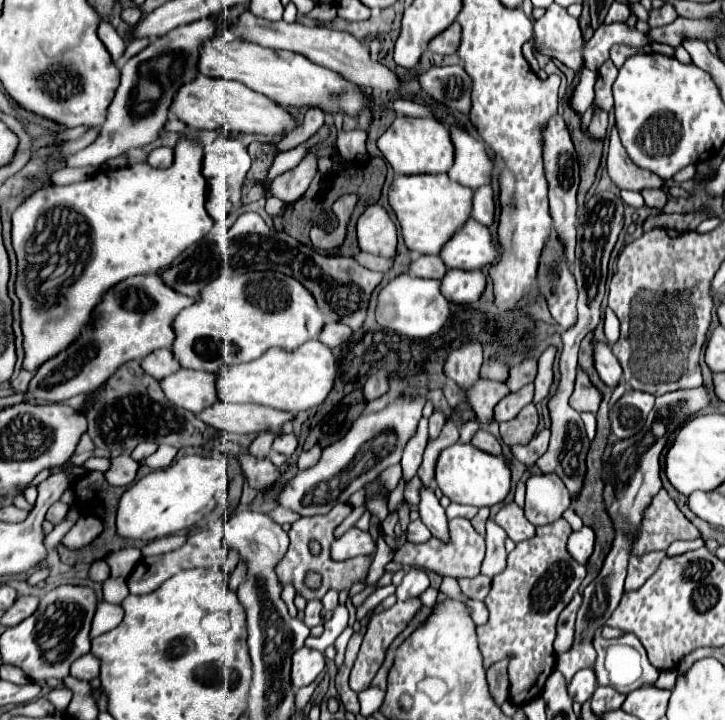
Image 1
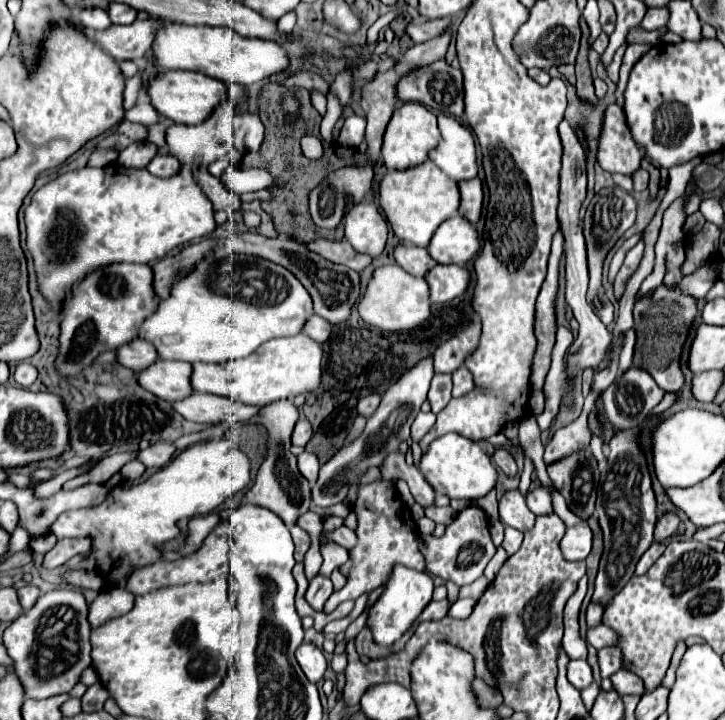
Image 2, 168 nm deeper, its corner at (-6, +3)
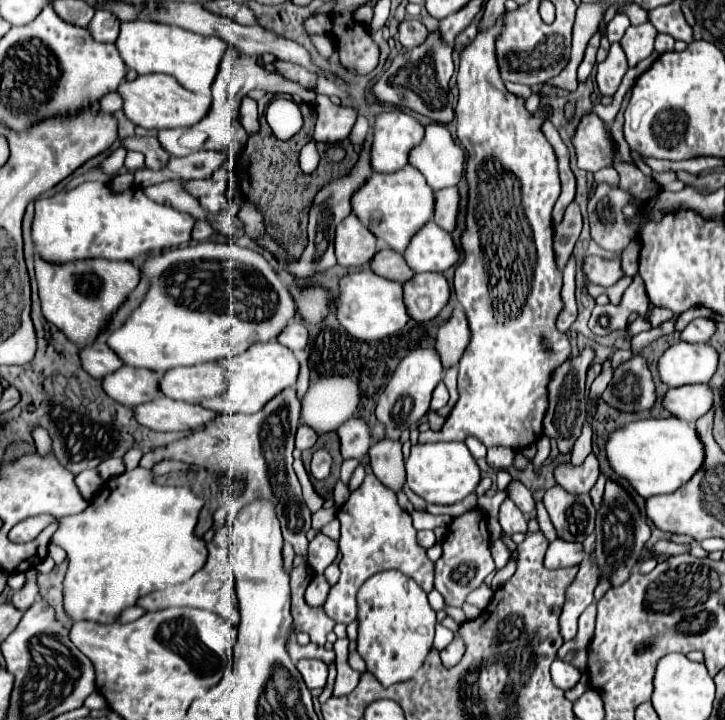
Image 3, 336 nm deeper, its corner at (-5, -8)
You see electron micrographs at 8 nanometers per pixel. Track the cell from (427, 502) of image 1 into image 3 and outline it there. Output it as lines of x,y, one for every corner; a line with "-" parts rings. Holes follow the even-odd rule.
380,439
370,447
368,455
374,475
382,483
386,483
386,487
394,491
402,491
402,483
406,481
406,471
404,471
400,441

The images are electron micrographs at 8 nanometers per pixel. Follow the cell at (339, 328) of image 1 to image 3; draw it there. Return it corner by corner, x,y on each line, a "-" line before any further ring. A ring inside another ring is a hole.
290,321
282,329
282,333
278,335
278,343
286,345
292,351
302,351
306,347
306,343
308,343
308,331
304,329
304,325
300,325
296,321

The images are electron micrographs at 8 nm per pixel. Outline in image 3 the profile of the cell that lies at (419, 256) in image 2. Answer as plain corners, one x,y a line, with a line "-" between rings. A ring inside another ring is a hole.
382,247
380,251
376,251
376,255
370,261
370,269
380,277
386,277
398,283
406,283
406,279
414,275
410,267
406,267
406,261
402,259
402,255
388,247

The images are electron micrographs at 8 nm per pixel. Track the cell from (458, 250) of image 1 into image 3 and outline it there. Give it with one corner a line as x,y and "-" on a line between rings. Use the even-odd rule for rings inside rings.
428,221
410,239
404,251
404,259
414,273
426,273
426,271
442,273
448,267
456,265
460,255
458,247
452,243
452,235
442,231
436,223

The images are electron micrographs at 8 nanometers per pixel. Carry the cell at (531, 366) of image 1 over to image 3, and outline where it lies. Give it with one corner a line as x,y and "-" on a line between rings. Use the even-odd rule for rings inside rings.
572,201
564,213
562,223
554,229
554,251
556,251
556,263
560,271
564,269
580,231
582,231
582,215
578,203

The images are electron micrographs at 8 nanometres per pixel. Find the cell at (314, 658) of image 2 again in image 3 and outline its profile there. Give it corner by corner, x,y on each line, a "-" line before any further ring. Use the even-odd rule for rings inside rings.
300,659
298,661
298,671
302,673
302,679
308,689
322,689
328,679
328,665
320,659

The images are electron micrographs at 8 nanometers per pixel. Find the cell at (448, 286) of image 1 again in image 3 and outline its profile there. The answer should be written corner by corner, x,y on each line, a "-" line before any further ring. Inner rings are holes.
418,273
402,285
406,313
414,321
434,319
448,303
450,285
442,273

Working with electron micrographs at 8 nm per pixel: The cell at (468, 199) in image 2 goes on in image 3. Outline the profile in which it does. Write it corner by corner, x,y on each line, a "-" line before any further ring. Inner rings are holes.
448,187
448,189
436,191
432,221
444,231
454,231
456,215
458,215
458,189

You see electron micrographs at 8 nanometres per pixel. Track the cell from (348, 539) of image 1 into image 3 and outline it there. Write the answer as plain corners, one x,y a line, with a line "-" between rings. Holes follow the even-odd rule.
318,533
308,547
308,563
316,573
324,573
324,569
336,559
336,553
338,553
338,543

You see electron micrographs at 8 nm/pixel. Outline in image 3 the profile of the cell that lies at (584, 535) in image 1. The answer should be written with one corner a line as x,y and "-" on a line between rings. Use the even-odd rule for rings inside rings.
556,539
554,543
548,545
544,567
546,569
570,567
570,565
578,565
582,559
584,559
582,543
562,543
562,539

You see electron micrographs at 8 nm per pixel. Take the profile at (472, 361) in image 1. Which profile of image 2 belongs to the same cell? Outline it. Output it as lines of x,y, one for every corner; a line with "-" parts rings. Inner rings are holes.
471,321
471,324
460,326
454,334
455,336
437,348
437,352
433,356
435,372
437,374
453,374
459,366
463,366
465,358
469,358
479,346
481,329
479,321

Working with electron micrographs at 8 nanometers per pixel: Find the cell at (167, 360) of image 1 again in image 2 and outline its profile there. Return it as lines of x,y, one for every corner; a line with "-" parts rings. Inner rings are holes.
133,340
133,344
127,344
123,348
119,348
117,358
123,366
141,372
143,368
149,368
151,364
155,364
159,360
157,350
153,348
151,342
147,340

